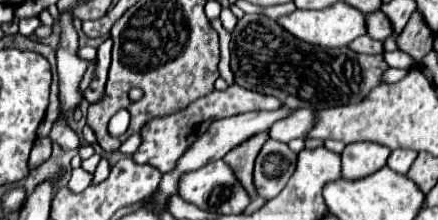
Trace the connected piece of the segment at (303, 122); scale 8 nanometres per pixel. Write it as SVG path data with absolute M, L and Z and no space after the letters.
M298 109L290 117L274 123L268 133L272 139L282 143L288 143L292 139L306 139L306 131L314 127L314 113L316 111L310 109Z

